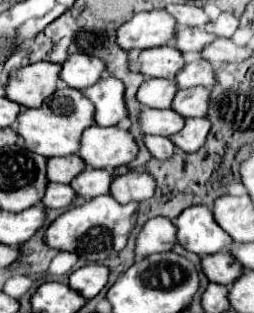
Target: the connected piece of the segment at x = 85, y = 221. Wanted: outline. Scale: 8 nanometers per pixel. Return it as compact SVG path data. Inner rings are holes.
M110 195L94 197L94 199L86 201L84 205L62 213L56 221L52 221L50 227L44 231L46 245L50 245L52 249L58 249L58 251L76 253L82 261L100 263L100 261L108 259L110 255L124 249L128 235L136 225L136 213L138 213L138 203L120 205Z

